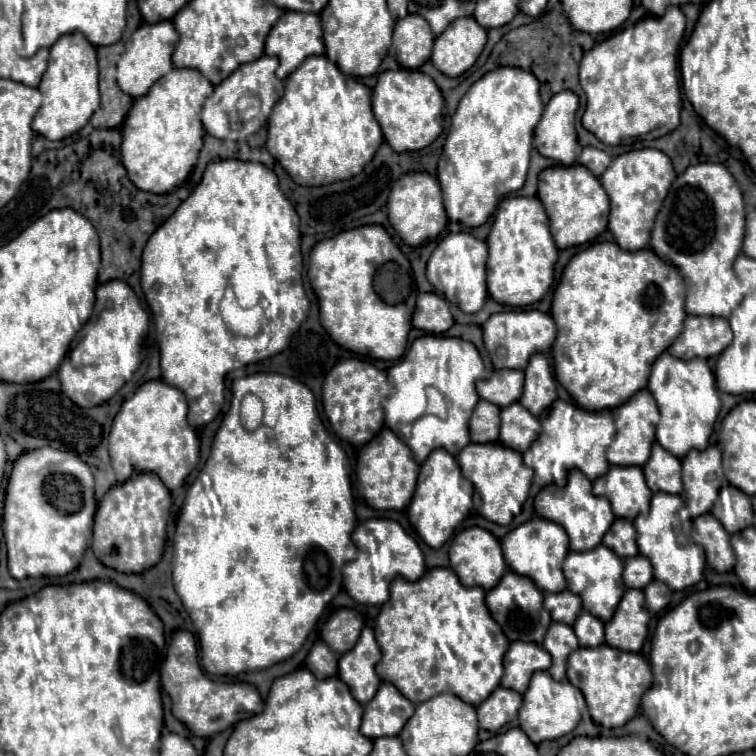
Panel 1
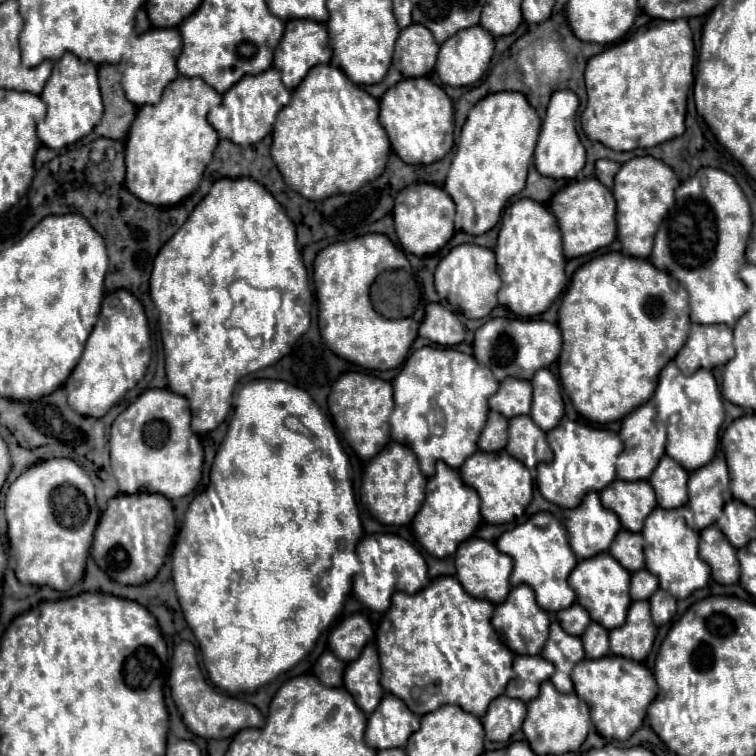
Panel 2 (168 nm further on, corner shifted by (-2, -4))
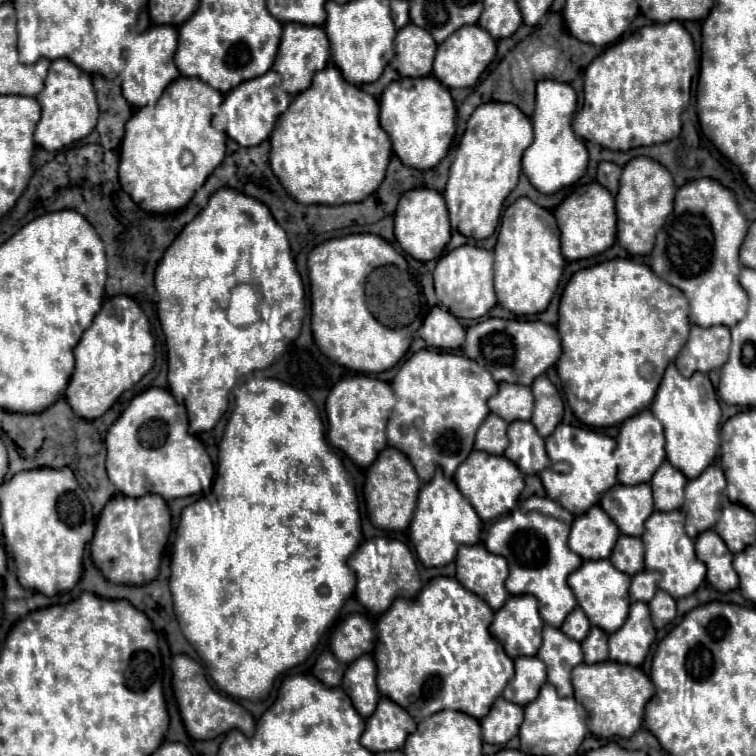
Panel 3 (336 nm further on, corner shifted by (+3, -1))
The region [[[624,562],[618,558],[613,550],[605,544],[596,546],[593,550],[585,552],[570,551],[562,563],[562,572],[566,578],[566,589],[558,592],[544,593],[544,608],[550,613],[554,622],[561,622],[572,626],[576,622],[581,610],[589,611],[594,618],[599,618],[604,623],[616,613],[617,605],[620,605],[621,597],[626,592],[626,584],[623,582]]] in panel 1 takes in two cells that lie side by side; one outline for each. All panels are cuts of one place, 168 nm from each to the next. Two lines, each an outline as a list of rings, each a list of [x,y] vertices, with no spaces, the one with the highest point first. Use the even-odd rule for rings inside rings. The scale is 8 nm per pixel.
[[[605,544],[596,546],[593,550],[585,552],[570,551],[562,563],[562,572],[566,578],[566,590],[577,594],[582,600],[582,609],[589,611],[594,618],[599,618],[604,623],[616,613],[617,605],[620,605],[621,597],[626,592],[626,584],[623,582],[624,562],[618,558],[613,550]]]
[[[570,590],[544,593],[544,608],[554,622],[572,626],[582,610],[582,600]]]

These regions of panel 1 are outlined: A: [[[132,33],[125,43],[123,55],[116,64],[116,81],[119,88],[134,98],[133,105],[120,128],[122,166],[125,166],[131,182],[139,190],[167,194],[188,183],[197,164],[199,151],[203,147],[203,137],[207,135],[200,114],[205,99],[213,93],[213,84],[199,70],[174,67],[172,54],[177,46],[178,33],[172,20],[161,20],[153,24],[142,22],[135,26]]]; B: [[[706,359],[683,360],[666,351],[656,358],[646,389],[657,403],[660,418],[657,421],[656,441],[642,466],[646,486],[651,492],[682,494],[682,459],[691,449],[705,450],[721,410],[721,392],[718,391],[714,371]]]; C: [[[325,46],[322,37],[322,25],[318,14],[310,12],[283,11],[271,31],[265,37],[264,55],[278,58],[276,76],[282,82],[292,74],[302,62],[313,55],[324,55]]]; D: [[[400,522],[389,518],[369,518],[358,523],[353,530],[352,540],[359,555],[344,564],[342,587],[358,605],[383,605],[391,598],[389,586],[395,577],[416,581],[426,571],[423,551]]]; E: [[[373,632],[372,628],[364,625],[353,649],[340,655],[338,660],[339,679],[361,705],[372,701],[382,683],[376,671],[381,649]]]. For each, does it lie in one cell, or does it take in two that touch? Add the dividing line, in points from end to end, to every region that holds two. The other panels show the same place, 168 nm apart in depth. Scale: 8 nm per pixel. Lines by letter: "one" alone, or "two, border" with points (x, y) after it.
A: two, border (173, 66), (146, 93), (134, 98)
B: two, border (656, 442), (659, 442), (668, 451), (681, 459)
C: one
D: one
E: one

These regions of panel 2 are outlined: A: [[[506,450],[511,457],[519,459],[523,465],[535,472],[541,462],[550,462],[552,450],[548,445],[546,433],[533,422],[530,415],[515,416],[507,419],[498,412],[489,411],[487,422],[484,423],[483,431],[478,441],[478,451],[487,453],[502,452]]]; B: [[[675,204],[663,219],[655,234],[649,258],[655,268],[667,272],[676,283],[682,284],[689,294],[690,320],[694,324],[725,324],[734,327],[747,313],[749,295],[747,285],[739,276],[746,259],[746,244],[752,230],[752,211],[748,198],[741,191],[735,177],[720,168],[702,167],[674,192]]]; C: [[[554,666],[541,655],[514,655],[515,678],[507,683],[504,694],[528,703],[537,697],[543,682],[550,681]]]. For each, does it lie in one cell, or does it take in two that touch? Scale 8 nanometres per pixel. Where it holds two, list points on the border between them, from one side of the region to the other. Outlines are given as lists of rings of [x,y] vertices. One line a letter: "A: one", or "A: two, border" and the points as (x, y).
A: two, border (508, 419), (507, 443), (504, 448)
B: one
C: one

